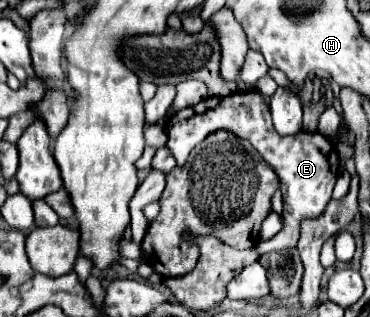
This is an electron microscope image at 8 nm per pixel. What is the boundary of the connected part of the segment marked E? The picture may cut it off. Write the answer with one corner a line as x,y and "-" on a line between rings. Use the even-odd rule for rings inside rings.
256,90
234,92
224,98
216,98
216,96
206,98
198,106
192,106
184,112
182,110
176,112
166,124
166,134
168,134
166,146
190,146
192,150
196,144
200,144
200,140
204,140
214,130
232,130
236,136
250,140
252,146
264,158
264,162
270,164
280,178
280,192
284,196
286,224
283,224
282,230
276,236
258,244
258,254
297,246
300,220
304,216
318,216
320,212
324,212
326,204
330,202
332,188
337,180
336,148
328,142
326,136
318,132
302,130
292,136
280,136
272,126
268,102
-
332,156
334,156
334,164
330,162

